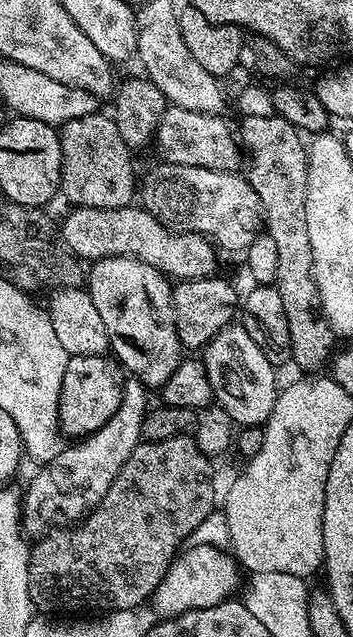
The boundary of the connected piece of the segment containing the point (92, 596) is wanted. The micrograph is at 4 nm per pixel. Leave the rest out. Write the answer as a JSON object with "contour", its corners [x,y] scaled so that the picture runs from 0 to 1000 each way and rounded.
{"contour":[[[541,681],[490,684],[473,691],[419,691],[391,697],[377,706],[377,713],[365,713],[354,732],[343,732],[331,750],[320,750],[320,763],[309,763],[297,782],[286,782],[280,793],[252,808],[238,810],[210,826],[159,827],[133,840],[113,841],[96,849],[88,860],[88,881],[82,882],[82,932],[102,956],[133,964],[176,962],[167,961],[176,954],[190,959],[181,961],[190,964],[289,964],[382,958],[394,954],[391,948],[414,950],[439,934],[442,920],[467,907],[484,881],[496,878],[521,856],[550,843],[558,826],[569,826],[569,819],[581,819],[581,813],[592,813],[592,807],[612,802],[615,779],[609,785],[609,754],[598,749],[598,728],[601,724],[564,705],[550,683]]]}

